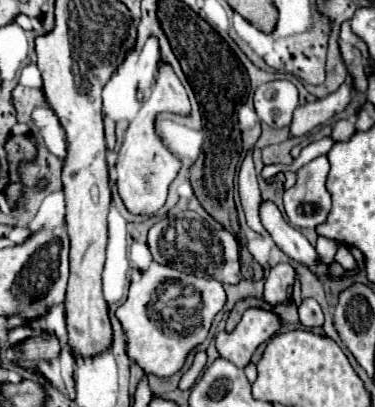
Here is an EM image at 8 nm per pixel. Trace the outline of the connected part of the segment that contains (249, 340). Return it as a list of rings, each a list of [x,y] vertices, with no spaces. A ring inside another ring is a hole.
[[[249,308],[245,310],[237,328],[229,332],[219,332],[215,346],[221,358],[233,362],[239,368],[245,368],[251,362],[253,352],[259,344],[267,342],[281,330],[281,320],[273,310]]]

